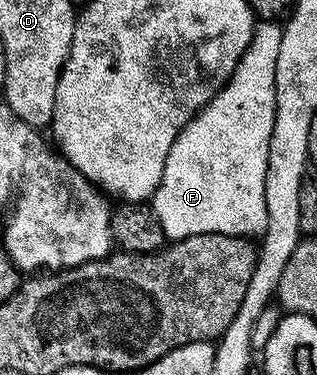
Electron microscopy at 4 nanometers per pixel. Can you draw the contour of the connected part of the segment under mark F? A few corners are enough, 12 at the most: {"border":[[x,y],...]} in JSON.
{"border":[[282,26],[178,133],[167,239],[258,236]]}

